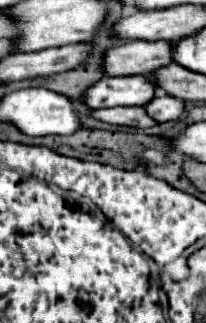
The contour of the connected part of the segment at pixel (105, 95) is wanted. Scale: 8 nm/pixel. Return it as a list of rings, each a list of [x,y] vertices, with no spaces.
[[[122,75],[122,77],[102,77],[86,93],[86,103],[90,109],[118,107],[118,105],[146,105],[156,91],[156,81],[150,75]]]

